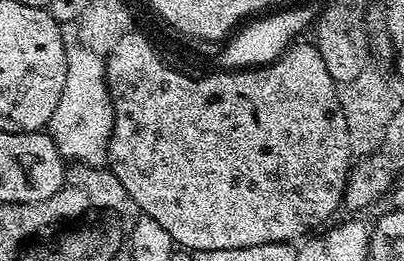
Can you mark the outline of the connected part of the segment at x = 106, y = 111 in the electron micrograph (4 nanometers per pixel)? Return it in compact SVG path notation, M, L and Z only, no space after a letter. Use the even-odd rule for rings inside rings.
M80 41L65 42L66 85L62 85L62 97L50 121L46 133L54 141L58 153L76 165L104 167L108 162L110 137L114 129L114 105L110 101L106 81L106 59L99 51L85 47Z

